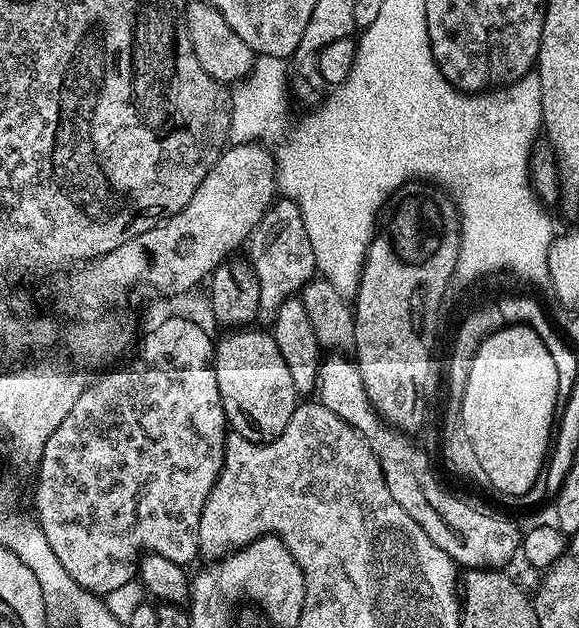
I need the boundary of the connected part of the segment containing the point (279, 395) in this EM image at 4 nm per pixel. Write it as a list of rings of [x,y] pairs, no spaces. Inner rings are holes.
[[[233,328],[216,339],[215,384],[219,384],[228,429],[252,442],[273,442],[287,428],[287,420],[299,405],[299,395],[272,333],[253,329],[257,328]]]

